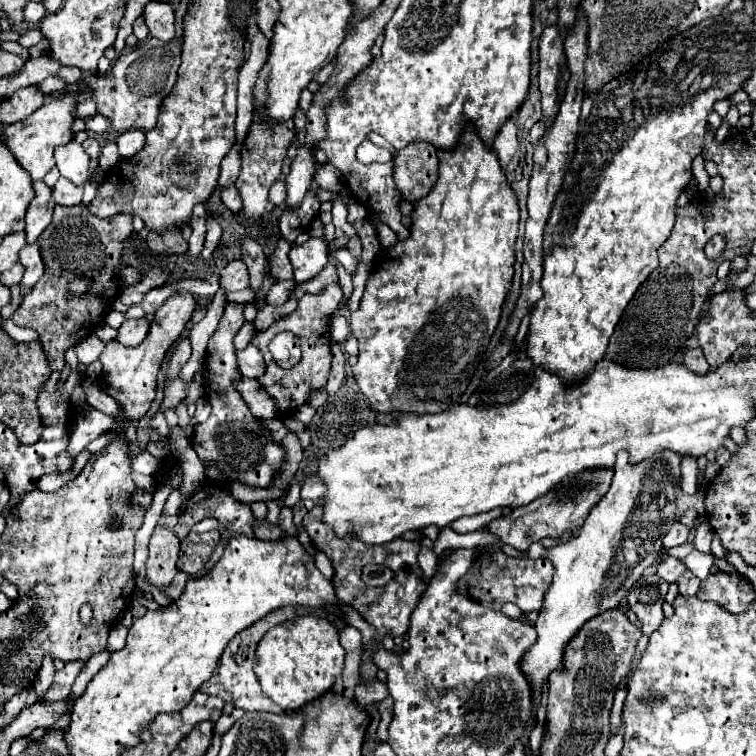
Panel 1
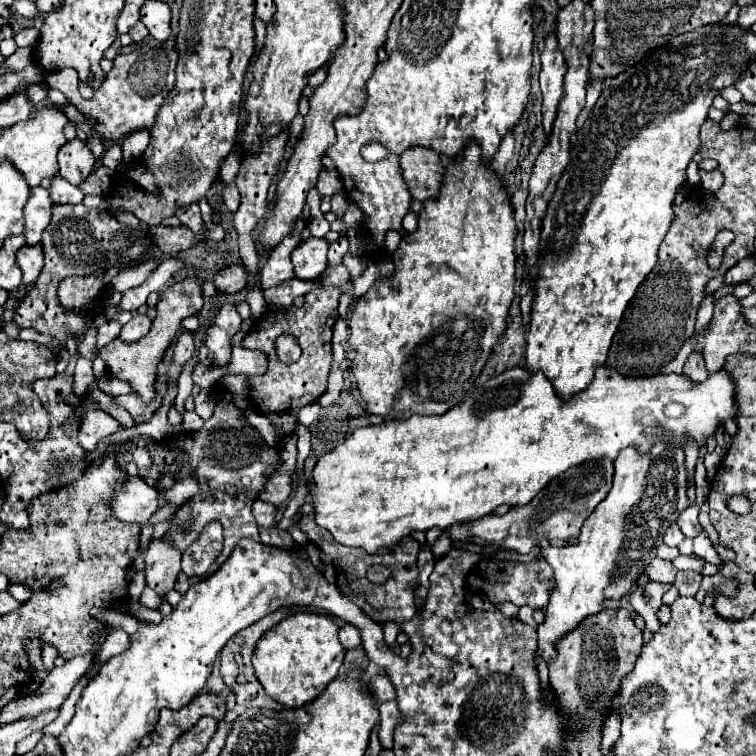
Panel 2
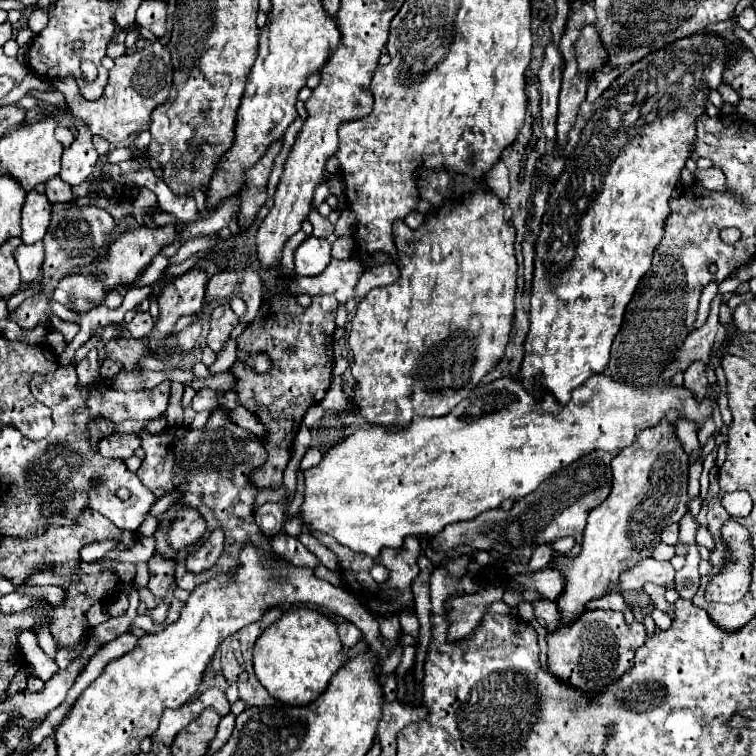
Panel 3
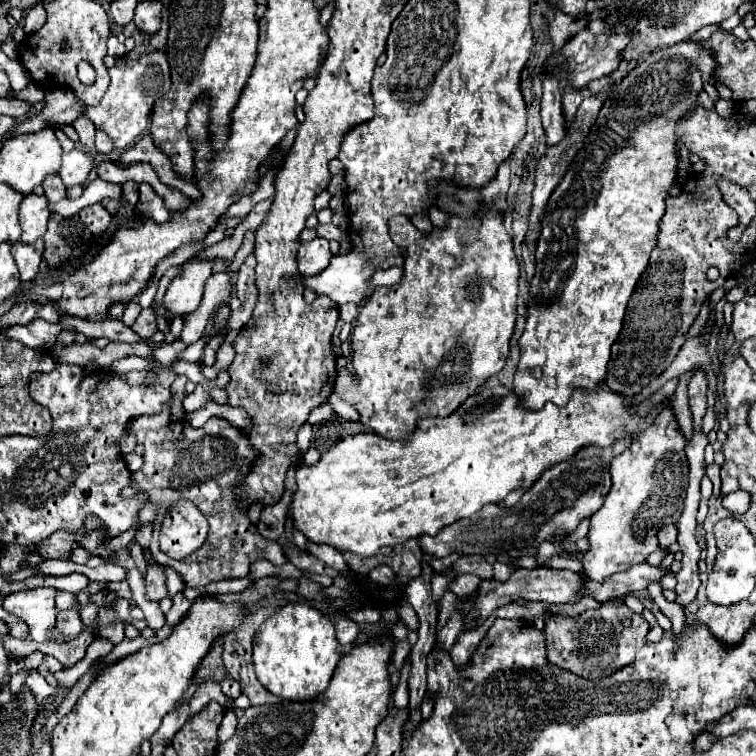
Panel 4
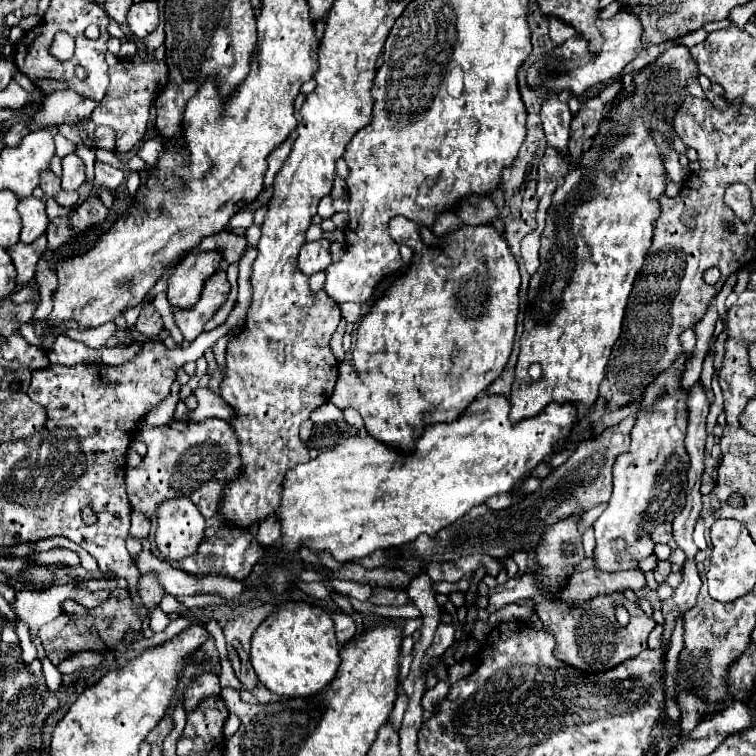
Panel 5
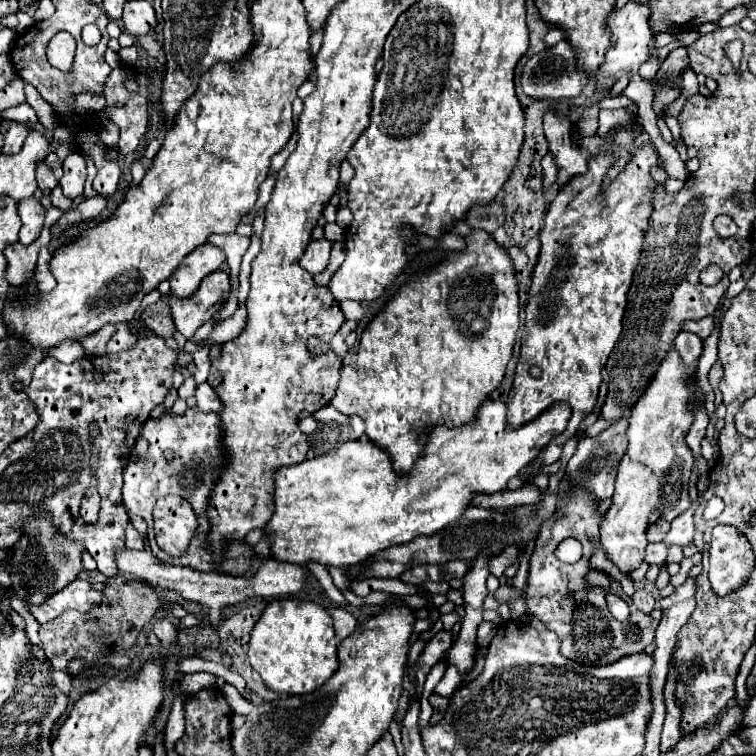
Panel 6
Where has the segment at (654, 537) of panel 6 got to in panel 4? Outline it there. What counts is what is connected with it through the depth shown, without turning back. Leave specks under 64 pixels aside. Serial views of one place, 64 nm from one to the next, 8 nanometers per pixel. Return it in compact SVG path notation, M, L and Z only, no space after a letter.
M674 524L662 526L662 528L658 530L658 542L660 542L660 546L664 546L664 548L674 546L674 544L676 544L676 526L674 526Z

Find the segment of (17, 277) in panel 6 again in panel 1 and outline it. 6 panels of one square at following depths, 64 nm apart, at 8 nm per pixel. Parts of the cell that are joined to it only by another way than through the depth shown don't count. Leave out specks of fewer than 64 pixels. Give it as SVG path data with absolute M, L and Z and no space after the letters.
M26 244L20 250L20 262L26 268L24 278L22 278L22 286L24 288L32 288L40 280L40 276L44 272L44 262L42 262L42 256L40 256L40 246L38 244Z

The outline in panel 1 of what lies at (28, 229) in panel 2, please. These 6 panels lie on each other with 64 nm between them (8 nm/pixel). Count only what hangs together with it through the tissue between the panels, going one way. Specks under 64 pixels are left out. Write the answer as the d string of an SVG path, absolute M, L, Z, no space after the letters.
M34 182L34 200L28 204L26 210L26 238L28 244L34 244L42 230L52 222L52 210L54 210L54 200L52 200L52 190L42 182Z

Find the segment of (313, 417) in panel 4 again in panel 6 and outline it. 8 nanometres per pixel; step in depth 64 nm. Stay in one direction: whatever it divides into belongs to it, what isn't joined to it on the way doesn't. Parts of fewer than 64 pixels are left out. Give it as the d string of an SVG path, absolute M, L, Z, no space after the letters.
M324 406L324 408L318 410L314 416L316 416L318 422L338 422L338 424L348 424L350 422L348 416L340 414L340 412L338 412L336 408L332 408L332 406Z

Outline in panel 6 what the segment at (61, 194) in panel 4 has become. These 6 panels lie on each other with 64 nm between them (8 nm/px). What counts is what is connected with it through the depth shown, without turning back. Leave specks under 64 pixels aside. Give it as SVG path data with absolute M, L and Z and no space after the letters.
M40 162L40 164L36 166L36 182L38 182L38 188L40 188L40 190L46 190L46 188L52 190L52 188L58 186L58 182L56 182L52 170L46 166L46 162Z

